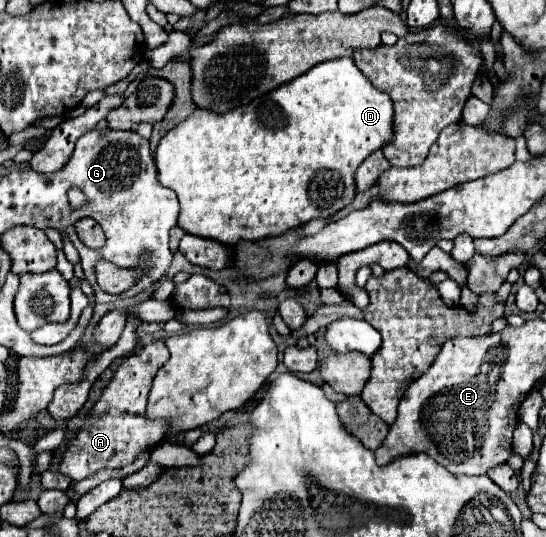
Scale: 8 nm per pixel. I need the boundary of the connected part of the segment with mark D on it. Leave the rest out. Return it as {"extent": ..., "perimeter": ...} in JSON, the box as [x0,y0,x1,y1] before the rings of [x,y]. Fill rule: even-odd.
{"extent":[155,58,393,246],"perimeter":[[[335,58],[335,60],[317,64],[315,68],[301,74],[299,78],[253,100],[249,106],[235,108],[227,114],[215,114],[209,110],[195,108],[195,112],[187,120],[179,122],[175,128],[171,128],[161,138],[157,152],[155,152],[155,162],[157,162],[157,170],[159,170],[159,182],[163,186],[171,188],[179,198],[181,212],[179,212],[177,224],[187,234],[217,240],[227,246],[235,246],[241,240],[263,240],[265,236],[281,236],[283,232],[289,232],[291,228],[299,228],[301,224],[307,224],[309,220],[329,218],[335,212],[339,212],[341,208],[345,208],[347,204],[351,204],[355,198],[355,192],[357,192],[355,170],[371,152],[381,150],[391,140],[393,140],[393,102],[391,102],[391,98],[385,92],[377,90],[373,84],[369,84],[369,80],[359,72],[359,68],[355,66],[355,62],[351,58]]]}

